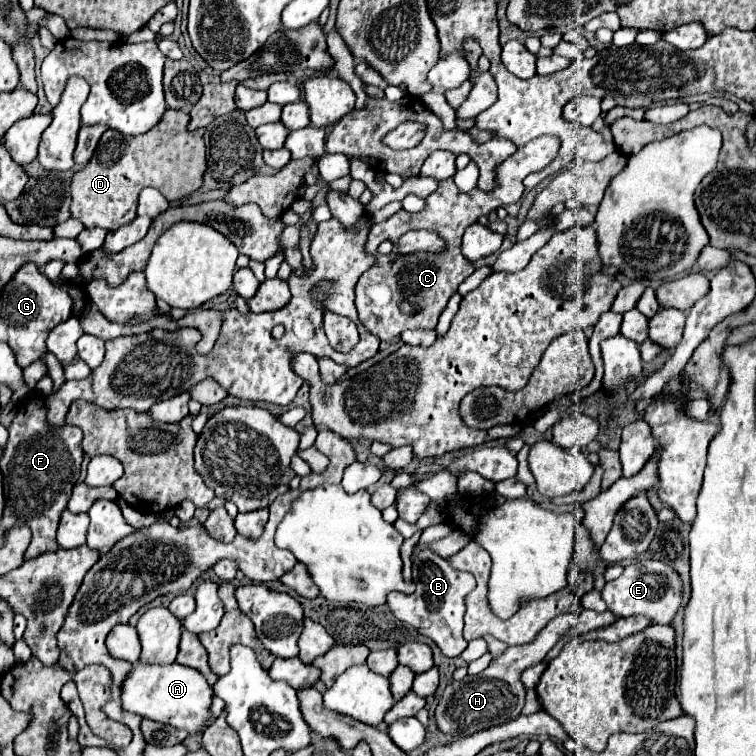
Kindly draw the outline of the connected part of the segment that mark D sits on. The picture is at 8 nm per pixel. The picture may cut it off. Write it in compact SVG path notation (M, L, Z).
M168 109L162 121L144 135L128 137L108 129L100 137L92 161L72 175L72 217L82 221L88 229L102 227L106 231L116 231L134 221L138 195L144 187L158 189L168 201L178 201L194 193L202 185L202 175L206 171L206 145L204 129L188 131L188 121L190 115L186 111Z

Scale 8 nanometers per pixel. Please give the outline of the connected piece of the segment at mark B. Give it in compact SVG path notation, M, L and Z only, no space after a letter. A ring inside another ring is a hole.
M444 523L436 525L436 527L428 527L424 529L420 543L416 545L420 551L412 553L412 575L414 575L414 583L416 583L416 591L412 595L400 595L400 593L392 593L392 597L388 597L388 607L392 609L394 617L402 623L412 625L418 633L430 637L438 649L446 655L446 657L458 657L464 649L466 649L466 639L462 637L462 617L464 617L464 595L468 595L474 587L476 581L470 573L462 573L456 571L448 565L448 561L440 559L438 555L434 555L428 549L430 541L442 539L450 533L452 529L446 527Z

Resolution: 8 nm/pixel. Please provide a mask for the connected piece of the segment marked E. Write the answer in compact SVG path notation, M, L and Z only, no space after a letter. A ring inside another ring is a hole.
M638 561L624 567L622 575L614 581L608 581L602 589L602 599L618 617L628 615L646 615L654 623L670 625L680 603L682 603L682 581L680 575L662 561Z

